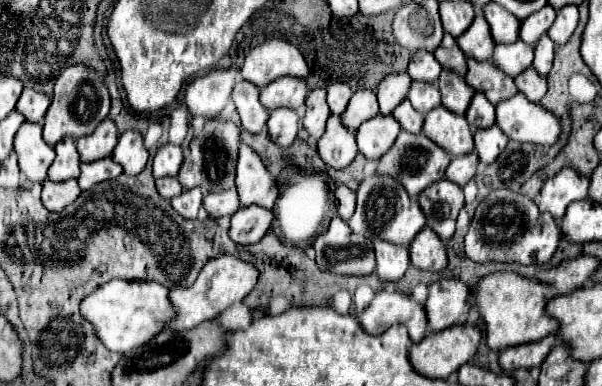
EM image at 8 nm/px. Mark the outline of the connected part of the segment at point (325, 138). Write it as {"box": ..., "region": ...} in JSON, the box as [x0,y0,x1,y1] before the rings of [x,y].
{"box":[317,116,357,170],"region":[[[331,116],[327,120],[325,134],[317,142],[317,152],[321,160],[335,170],[349,166],[357,156],[355,136],[353,132],[347,132],[347,128],[343,128],[339,116]]]}

